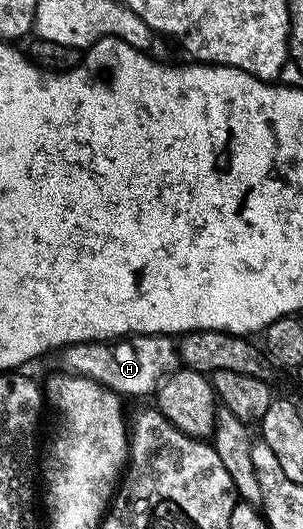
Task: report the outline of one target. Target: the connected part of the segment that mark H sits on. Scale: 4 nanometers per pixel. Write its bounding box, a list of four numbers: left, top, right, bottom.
[57,334,181,400]

